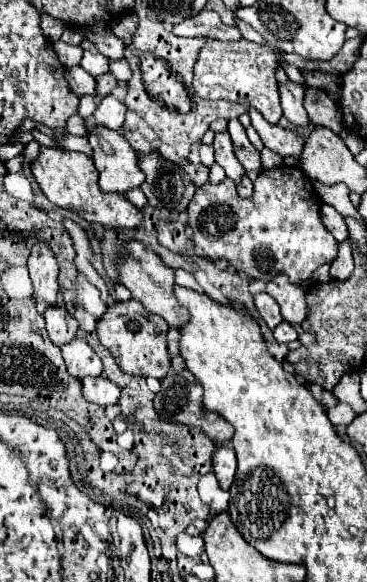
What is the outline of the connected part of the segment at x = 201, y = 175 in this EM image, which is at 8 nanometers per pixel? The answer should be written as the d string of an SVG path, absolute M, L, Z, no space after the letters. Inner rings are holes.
M187 163L183 167L183 171L189 175L189 179L195 183L195 185L205 185L209 181L209 169L205 165L193 165L193 163Z

